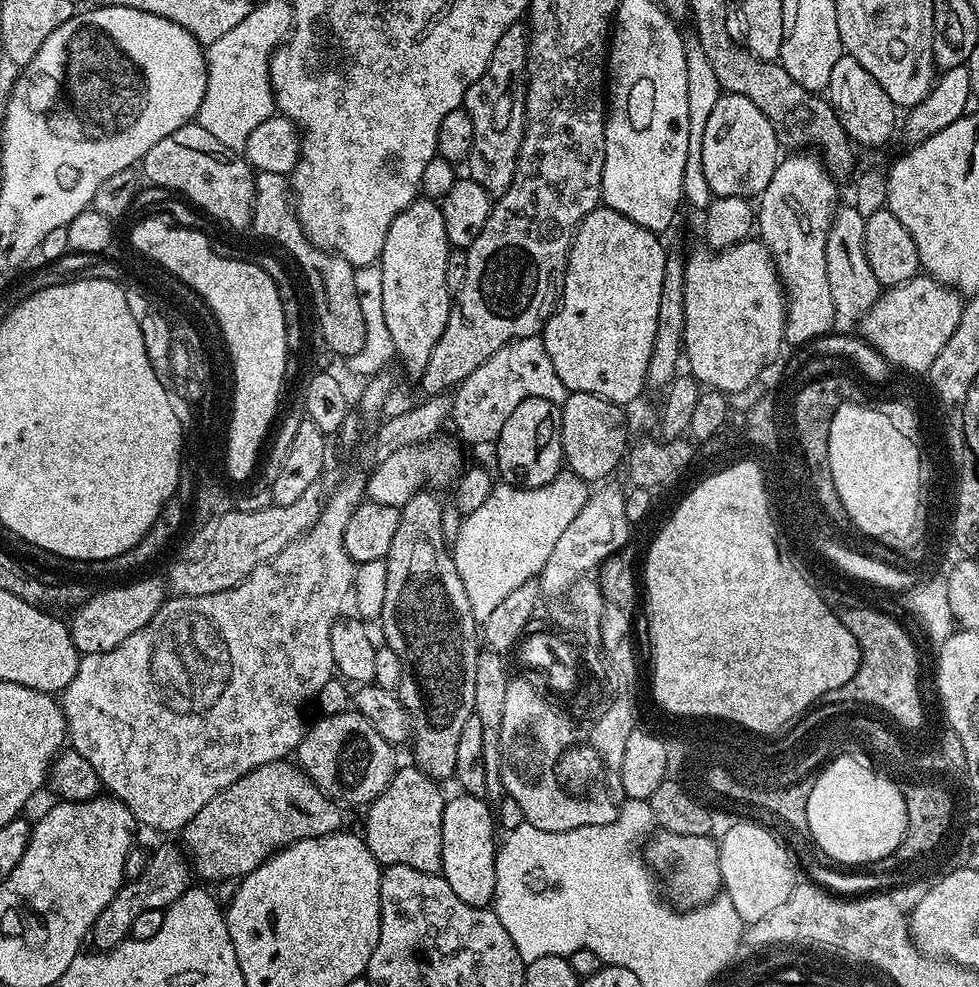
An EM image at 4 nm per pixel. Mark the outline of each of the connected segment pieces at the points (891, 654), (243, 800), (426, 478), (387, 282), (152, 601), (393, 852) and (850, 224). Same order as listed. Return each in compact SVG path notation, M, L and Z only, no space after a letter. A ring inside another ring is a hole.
M844 608L839 609L838 615L842 626L846 626L846 630L850 630L850 634L854 634L859 642L861 663L854 678L850 678L850 682L841 687L838 696L831 700L844 700L845 697L870 700L887 708L904 724L920 723L920 707L916 695L916 659L915 652L912 652L915 642L909 643L907 640L909 629L900 625L890 613L879 612L876 608Z
M287 759L275 760L266 766L250 770L250 774L226 786L226 790L214 794L214 798L210 798L210 802L206 802L206 806L202 806L202 810L198 810L198 814L194 814L194 818L190 818L190 822L182 829L182 848L193 873L199 879L201 876L204 880L232 882L250 874L261 862L268 859L272 853L279 852L281 848L306 838L341 831L340 812L341 805L324 796L316 783L295 763Z
M437 434L431 440L415 444L414 446L402 446L402 450L398 450L394 454L390 454L390 458L386 458L386 462L382 462L378 467L371 469L372 476L366 480L366 496L367 499L378 502L382 506L394 506L399 508L406 502L410 502L410 498L414 498L414 494L424 489L441 490L447 486L455 485L460 479L462 469L465 467L466 461L460 453L460 448L445 434Z
M413 200L386 230L386 242L378 261L382 270L382 315L386 317L386 330L390 330L395 359L404 363L412 378L424 373L434 345L442 338L442 330L446 330L446 318L454 299L446 286L449 251L444 210L437 201Z
M135 580L105 587L108 588L105 592L96 592L93 596L91 593L84 603L71 613L72 641L80 653L89 656L114 650L114 646L126 642L126 638L130 638L134 630L142 630L142 626L146 626L146 622L150 622L150 618L158 614L166 599L165 581ZM132 582L133 584L128 584Z
M415 766L397 767L392 780L378 794L371 804L367 805L368 817L364 820L362 835L368 845L370 854L380 865L410 866L414 870L439 873L442 869L442 814L446 803L446 796L440 793L441 785L432 777L427 776L421 768Z
M855 206L837 207L828 231L826 278L830 278L830 295L834 298L834 310L841 321L859 321L868 313L870 306L874 306L882 291L878 278L874 278L874 270L870 270L870 262L866 262L864 217L858 214Z

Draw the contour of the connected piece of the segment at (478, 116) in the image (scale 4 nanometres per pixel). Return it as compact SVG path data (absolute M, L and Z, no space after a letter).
M523 23L509 26L506 34L498 38L498 46L494 46L494 54L490 54L490 62L482 78L478 78L478 82L474 82L464 95L462 107L470 114L470 122L474 122L474 146L466 161L467 175L493 198L504 196L506 190L510 190L524 137L529 35L529 29Z

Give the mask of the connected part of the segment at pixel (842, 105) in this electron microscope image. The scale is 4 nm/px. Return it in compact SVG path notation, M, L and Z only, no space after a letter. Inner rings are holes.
M845 54L838 58L838 62L834 62L834 70L830 74L826 96L832 109L838 114L848 139L857 145L865 144L868 148L876 148L891 138L895 128L897 131L898 109L896 104L890 102L890 94L886 94L882 86L878 86L877 80L863 68L858 58Z

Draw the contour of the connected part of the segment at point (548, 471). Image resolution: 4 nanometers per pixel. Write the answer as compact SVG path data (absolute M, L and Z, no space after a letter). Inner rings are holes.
M528 397L514 409L514 414L503 423L502 432L494 443L496 464L500 467L499 479L515 488L541 488L546 486L562 470L564 464L564 447L560 437L560 408L545 398Z

